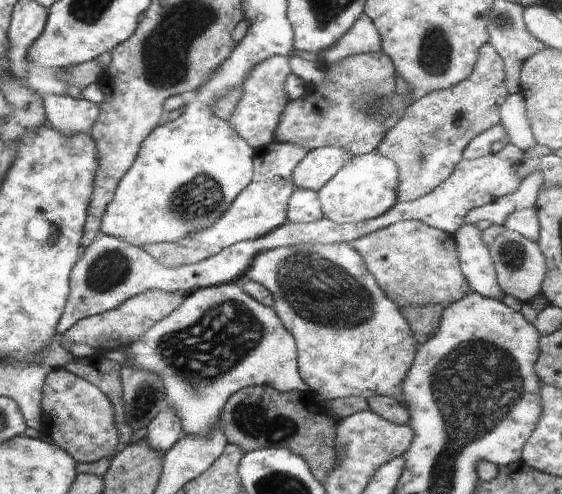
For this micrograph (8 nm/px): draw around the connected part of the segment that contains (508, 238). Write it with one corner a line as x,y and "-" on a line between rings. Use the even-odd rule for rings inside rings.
505,229
488,246
493,260
499,287
523,304
530,303
542,294
541,286
546,278
546,261
536,241
531,241
517,232

